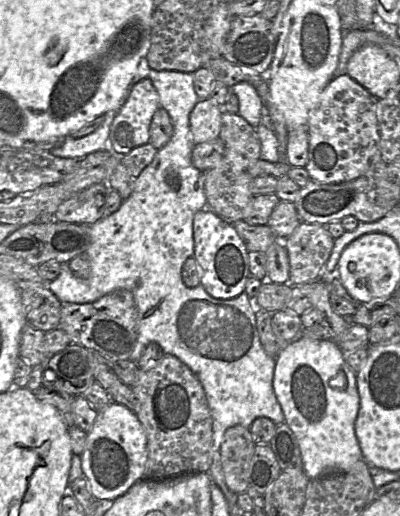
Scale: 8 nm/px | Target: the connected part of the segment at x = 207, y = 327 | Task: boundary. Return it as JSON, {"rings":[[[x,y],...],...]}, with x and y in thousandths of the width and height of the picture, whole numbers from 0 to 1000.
{"rings":[[[363,110],[348,112],[340,126],[340,161],[355,153],[380,157],[398,184],[400,203],[428,229],[430,266],[410,285],[393,291],[380,314],[338,345],[333,370],[300,403],[220,436],[225,469],[205,496],[223,508],[223,537],[190,537],[168,508],[153,512],[148,535],[115,550],[155,589],[228,587],[298,560],[320,562],[333,570],[345,607],[343,655],[323,698],[343,703],[360,674],[388,663],[403,671],[413,686],[443,692],[493,729],[510,752],[533,814],[530,905],[540,895],[540,874],[550,874],[560,839],[570,829],[590,824],[623,829],[645,808],[668,808],[690,824],[713,818],[705,791],[683,756],[688,694],[673,690],[653,667],[638,616],[643,597],[613,566],[580,579],[540,579],[503,552],[473,558],[455,545],[455,514],[468,500],[483,498],[485,488],[483,422],[495,409],[515,403],[510,339],[483,322],[478,310],[488,279],[480,271],[473,227],[498,190],[485,174],[480,141],[385,136]]]}

